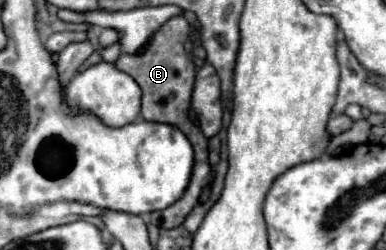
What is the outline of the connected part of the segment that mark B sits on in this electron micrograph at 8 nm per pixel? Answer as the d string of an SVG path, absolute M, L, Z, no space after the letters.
M173 17L169 19L151 39L149 43L133 55L121 55L113 67L131 75L137 85L143 91L141 97L141 117L145 121L163 121L169 125L179 127L187 139L193 145L195 151L195 165L193 165L193 173L191 173L191 181L183 193L183 197L179 201L175 201L171 207L163 209L163 211L153 211L149 215L149 223L161 227L161 229L173 229L179 227L185 217L193 211L193 207L199 201L201 191L211 183L213 173L211 173L211 165L207 159L207 137L203 135L203 131L189 119L189 101L191 101L191 91L193 91L193 79L195 79L195 65L191 63L189 55L185 53L185 41L189 37L189 23L185 21L185 17Z

